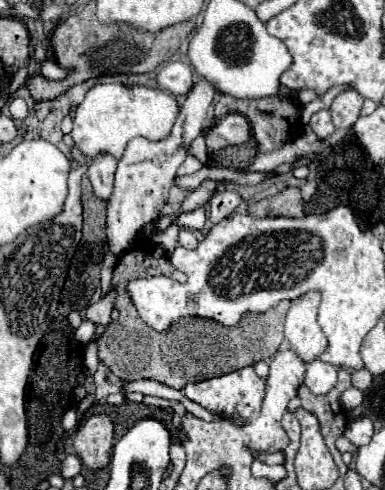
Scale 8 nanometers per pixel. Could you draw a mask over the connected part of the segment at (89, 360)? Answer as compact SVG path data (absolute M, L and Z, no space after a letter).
M98 340L96 342L88 342L86 345L86 351L83 361L83 366L87 375L93 375L98 367Z

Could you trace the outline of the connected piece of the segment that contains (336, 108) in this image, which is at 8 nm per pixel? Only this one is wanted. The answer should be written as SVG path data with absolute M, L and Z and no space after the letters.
M346 90L338 94L330 106L334 126L338 130L350 130L352 124L360 118L360 108L362 108L362 96L356 90Z

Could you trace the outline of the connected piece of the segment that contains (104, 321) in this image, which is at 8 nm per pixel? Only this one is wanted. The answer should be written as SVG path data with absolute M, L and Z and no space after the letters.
M110 290L110 292L106 294L106 298L98 300L98 302L96 302L96 304L92 304L92 306L88 306L88 310L86 310L86 320L94 322L94 324L108 326L114 296L116 296L116 292L114 292L114 290Z

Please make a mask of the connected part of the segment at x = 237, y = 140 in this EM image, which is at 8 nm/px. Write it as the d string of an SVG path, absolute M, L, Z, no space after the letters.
M226 114L216 120L216 124L206 132L208 154L214 156L218 150L228 146L238 146L248 142L252 130L250 122L242 114Z

